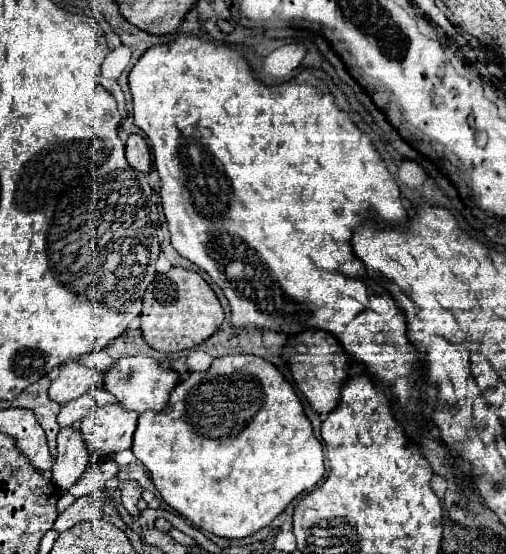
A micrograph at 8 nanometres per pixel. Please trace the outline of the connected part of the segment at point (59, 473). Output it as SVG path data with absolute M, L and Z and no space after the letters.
M60 428L58 432L58 456L52 468L52 482L66 492L86 470L90 452L82 440L82 432L74 428Z

